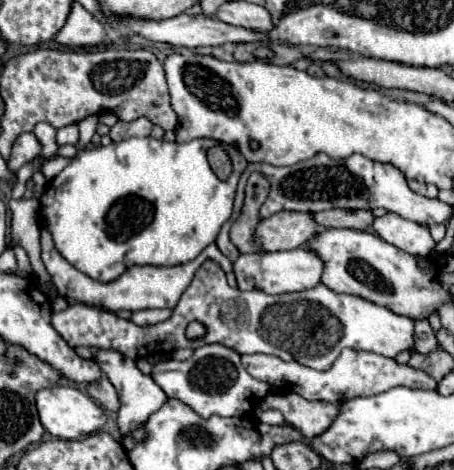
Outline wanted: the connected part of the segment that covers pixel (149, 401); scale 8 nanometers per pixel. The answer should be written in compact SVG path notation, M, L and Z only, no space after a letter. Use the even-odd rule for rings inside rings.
M77 348L77 354L81 358L93 358L99 364L101 372L117 388L117 394L119 394L119 400L121 400L121 408L117 412L119 434L131 434L133 430L143 426L149 420L149 416L153 412L157 412L169 400L167 394L153 382L151 376L145 376L145 374L141 374L137 370L137 366L135 366L135 362L131 358L125 358L123 354L119 354L115 350L97 350L97 348Z

